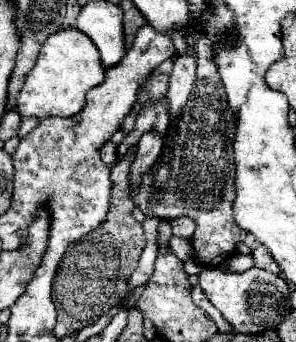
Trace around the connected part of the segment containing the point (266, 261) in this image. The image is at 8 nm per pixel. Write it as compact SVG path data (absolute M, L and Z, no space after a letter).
M262 244L252 252L252 256L254 256L254 262L256 262L258 268L270 270L270 272L274 272L274 274L280 274L280 266L276 264L276 260L272 258L272 254L270 254Z

